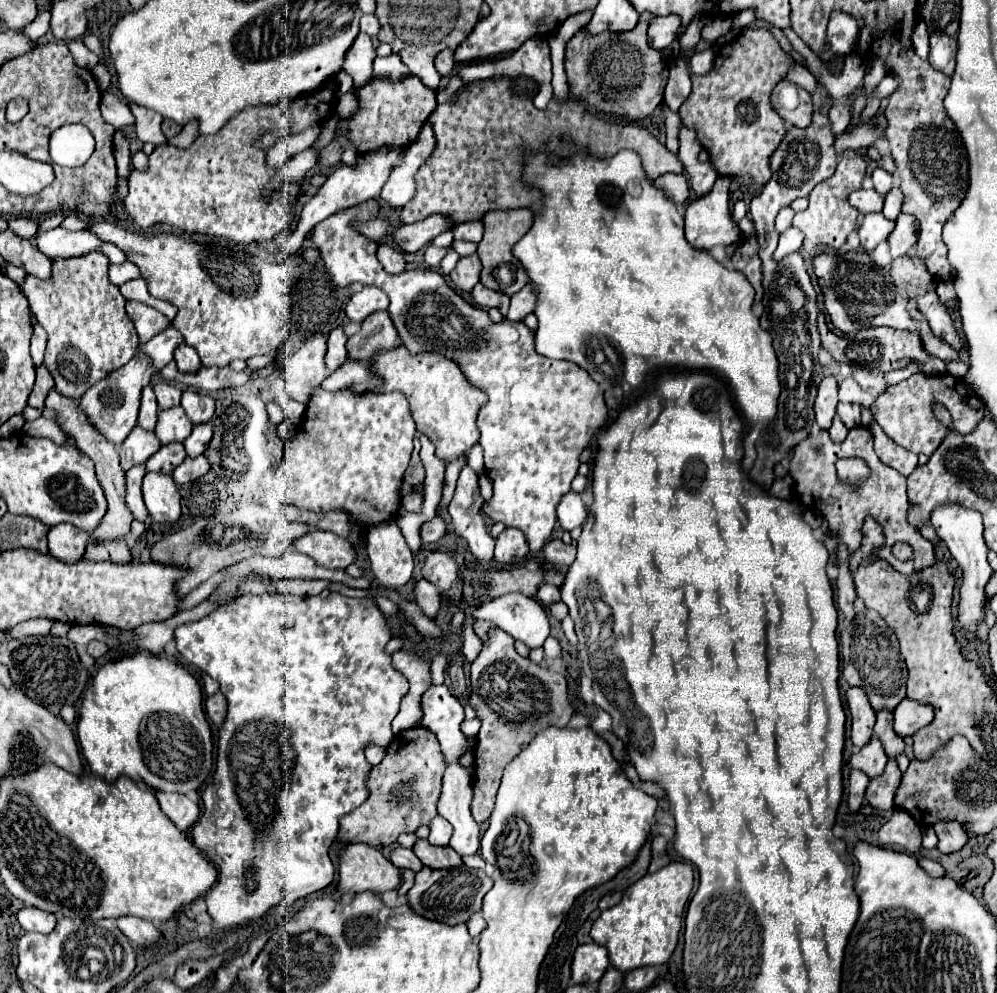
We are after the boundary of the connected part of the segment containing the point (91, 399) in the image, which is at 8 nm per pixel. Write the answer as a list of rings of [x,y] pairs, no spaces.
[[[134,356],[128,364],[108,374],[108,378],[96,382],[88,392],[80,398],[78,406],[88,416],[88,422],[110,442],[120,446],[130,430],[136,426],[138,406],[140,406],[140,392],[150,382],[154,374],[152,364],[148,364],[148,356]]]

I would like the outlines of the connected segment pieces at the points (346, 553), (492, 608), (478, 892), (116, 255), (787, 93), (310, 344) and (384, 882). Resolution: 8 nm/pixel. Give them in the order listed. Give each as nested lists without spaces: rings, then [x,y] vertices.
[[[310,530],[296,538],[292,550],[314,558],[314,562],[324,568],[346,568],[356,558],[356,552],[346,538],[324,530]]]
[[[506,594],[494,598],[475,608],[472,616],[496,624],[512,638],[522,640],[528,648],[542,646],[550,634],[546,610],[534,598],[524,594]]]
[[[424,866],[416,874],[416,882],[410,888],[408,902],[416,914],[426,916],[428,920],[444,922],[448,926],[456,926],[460,922],[468,922],[468,918],[482,910],[482,898],[492,888],[492,880],[486,876],[484,870],[474,870],[468,866],[456,866],[450,870],[434,870]]]
[[[64,228],[40,232],[36,238],[36,246],[50,258],[72,258],[72,256],[84,256],[88,252],[98,250],[98,252],[104,252],[112,264],[126,260],[120,248],[96,238],[96,234],[90,232],[88,228],[78,232],[68,232]]]
[[[782,80],[782,84],[776,84],[776,88],[772,90],[772,108],[790,124],[798,126],[798,128],[806,128],[810,124],[810,116],[812,116],[812,98],[810,94],[788,82]]]
[[[310,338],[302,344],[302,348],[292,354],[288,366],[284,370],[286,392],[296,400],[306,404],[310,396],[310,388],[318,386],[330,372],[324,366],[324,352],[326,352],[326,338]]]
[[[348,844],[340,850],[338,894],[356,896],[360,892],[374,892],[376,896],[398,888],[400,870],[368,844]]]

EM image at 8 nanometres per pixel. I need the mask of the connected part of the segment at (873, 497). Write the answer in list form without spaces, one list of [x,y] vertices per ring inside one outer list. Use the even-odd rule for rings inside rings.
[[[862,426],[852,428],[848,432],[846,440],[840,442],[840,444],[832,442],[832,438],[828,436],[826,430],[822,430],[816,438],[802,440],[794,448],[794,458],[790,462],[790,474],[796,480],[796,494],[802,500],[802,504],[806,504],[808,508],[814,508],[816,512],[822,514],[822,518],[828,522],[828,528],[838,534],[840,542],[846,544],[848,552],[856,552],[860,548],[864,518],[870,515],[874,516],[874,520],[884,528],[884,538],[886,538],[884,546],[880,546],[880,548],[876,548],[872,552],[874,560],[888,560],[902,574],[920,572],[924,568],[930,568],[930,564],[936,562],[934,546],[930,546],[930,542],[918,530],[914,530],[906,522],[906,510],[904,510],[904,504],[908,504],[908,498],[906,498],[906,478],[900,476],[894,468],[888,468],[876,456],[872,432],[868,428],[862,428]],[[850,456],[864,458],[868,462],[870,470],[872,470],[870,478],[860,488],[850,488],[850,486],[846,486],[846,484],[836,480],[836,466],[834,466],[836,460],[850,458]],[[898,540],[900,542],[908,542],[914,548],[914,558],[912,560],[900,562],[892,554],[890,548]]]

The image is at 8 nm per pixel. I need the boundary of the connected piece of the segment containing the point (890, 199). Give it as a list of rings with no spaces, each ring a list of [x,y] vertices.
[[[898,184],[886,194],[886,198],[884,198],[884,210],[882,210],[882,214],[886,216],[886,218],[890,218],[890,220],[896,220],[898,218],[898,214],[902,212],[902,202],[904,202],[904,194],[900,192],[900,188],[898,188]]]

